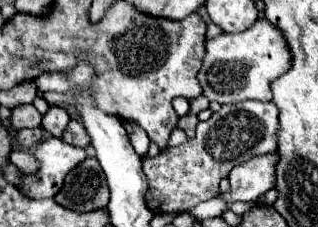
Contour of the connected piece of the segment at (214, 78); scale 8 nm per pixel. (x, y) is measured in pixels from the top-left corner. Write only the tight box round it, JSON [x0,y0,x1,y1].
[198,18,290,104]

